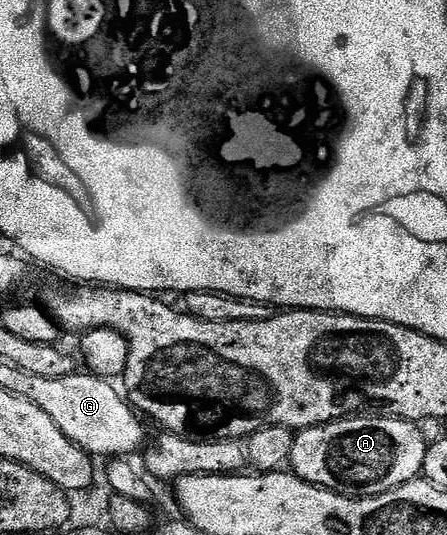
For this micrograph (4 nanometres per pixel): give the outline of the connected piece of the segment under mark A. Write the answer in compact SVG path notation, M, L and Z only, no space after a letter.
M354 414L330 424L318 424L316 428L303 428L294 435L289 464L293 475L317 488L338 492L341 496L364 498L378 496L395 490L422 475L425 467L427 439L418 425L411 420L399 420L376 414Z

